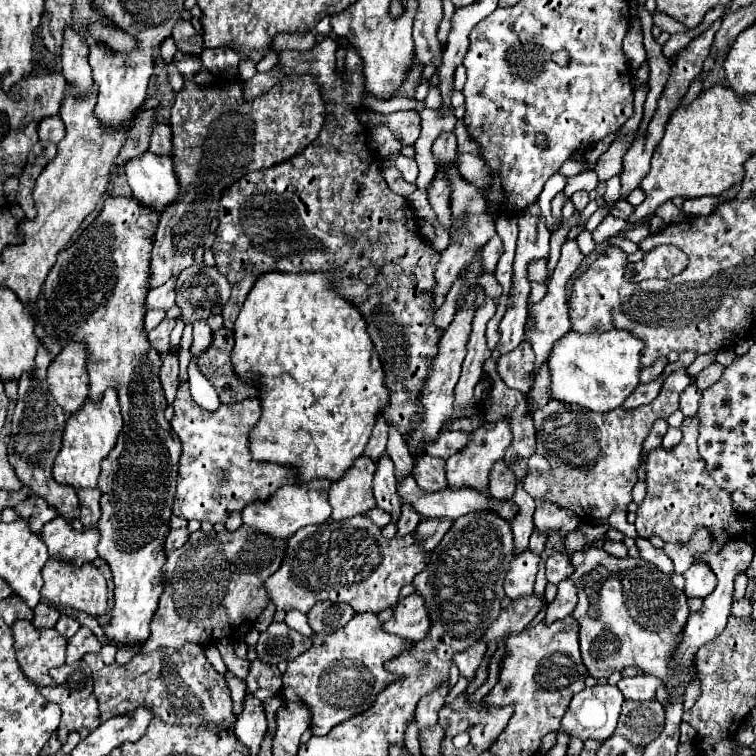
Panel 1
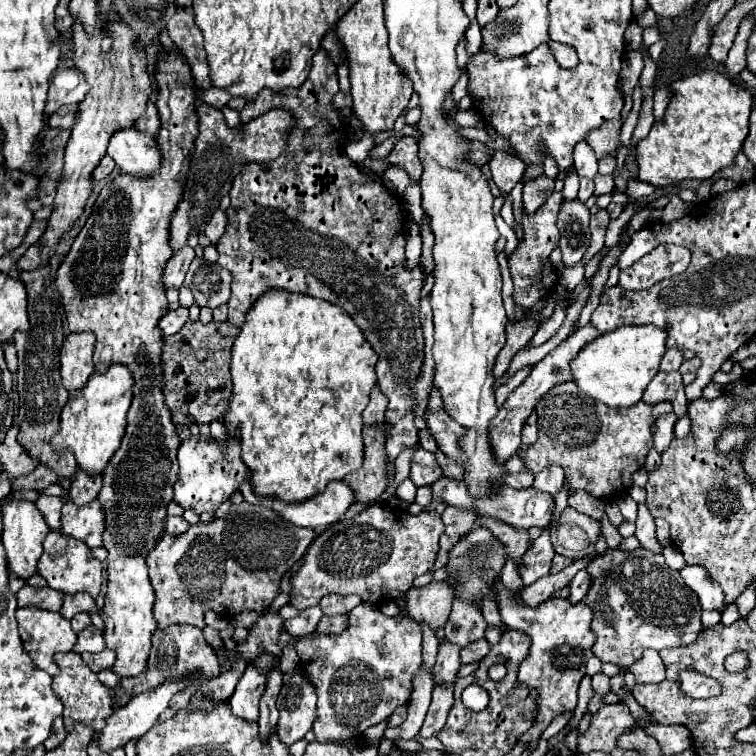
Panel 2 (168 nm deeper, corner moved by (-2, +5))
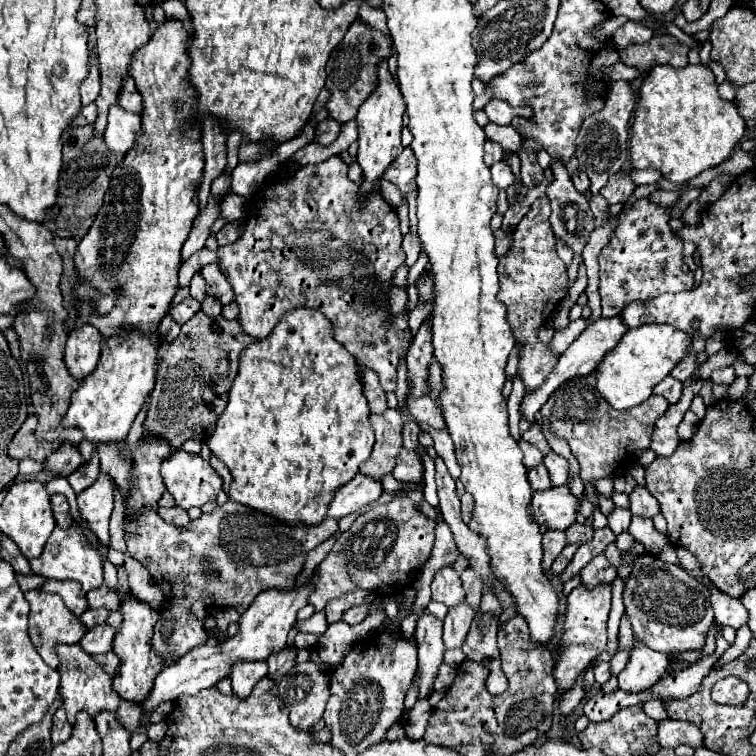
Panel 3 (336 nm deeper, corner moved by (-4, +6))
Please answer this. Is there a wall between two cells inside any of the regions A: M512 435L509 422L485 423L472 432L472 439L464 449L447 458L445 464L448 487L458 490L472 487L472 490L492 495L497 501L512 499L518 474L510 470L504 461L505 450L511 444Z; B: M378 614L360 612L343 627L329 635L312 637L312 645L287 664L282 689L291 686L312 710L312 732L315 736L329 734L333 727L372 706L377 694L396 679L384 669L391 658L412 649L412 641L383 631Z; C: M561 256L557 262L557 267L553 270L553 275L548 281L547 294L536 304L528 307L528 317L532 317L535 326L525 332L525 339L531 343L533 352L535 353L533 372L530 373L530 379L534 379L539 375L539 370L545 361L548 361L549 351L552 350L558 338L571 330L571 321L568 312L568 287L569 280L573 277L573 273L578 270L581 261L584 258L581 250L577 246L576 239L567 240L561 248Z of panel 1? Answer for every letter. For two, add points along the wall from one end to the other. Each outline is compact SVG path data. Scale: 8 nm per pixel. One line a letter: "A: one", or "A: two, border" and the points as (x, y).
A: two, border (503, 459), (499, 459), (489, 470), (486, 493)
B: one
C: one

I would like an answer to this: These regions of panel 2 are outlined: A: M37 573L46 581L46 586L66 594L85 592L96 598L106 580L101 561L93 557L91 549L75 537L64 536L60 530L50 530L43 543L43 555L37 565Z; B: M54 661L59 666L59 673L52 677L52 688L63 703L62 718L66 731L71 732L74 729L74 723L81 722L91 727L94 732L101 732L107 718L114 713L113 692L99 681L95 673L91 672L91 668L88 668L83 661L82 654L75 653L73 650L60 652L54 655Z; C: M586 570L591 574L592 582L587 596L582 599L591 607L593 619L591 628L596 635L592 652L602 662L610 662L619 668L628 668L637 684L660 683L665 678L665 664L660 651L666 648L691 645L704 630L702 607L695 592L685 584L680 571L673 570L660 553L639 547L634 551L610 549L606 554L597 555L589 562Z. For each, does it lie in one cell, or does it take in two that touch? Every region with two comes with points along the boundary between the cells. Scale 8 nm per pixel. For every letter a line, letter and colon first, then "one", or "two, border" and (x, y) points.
A: one
B: one
C: two, border (659, 652), (650, 648), (646, 649), (628, 668)

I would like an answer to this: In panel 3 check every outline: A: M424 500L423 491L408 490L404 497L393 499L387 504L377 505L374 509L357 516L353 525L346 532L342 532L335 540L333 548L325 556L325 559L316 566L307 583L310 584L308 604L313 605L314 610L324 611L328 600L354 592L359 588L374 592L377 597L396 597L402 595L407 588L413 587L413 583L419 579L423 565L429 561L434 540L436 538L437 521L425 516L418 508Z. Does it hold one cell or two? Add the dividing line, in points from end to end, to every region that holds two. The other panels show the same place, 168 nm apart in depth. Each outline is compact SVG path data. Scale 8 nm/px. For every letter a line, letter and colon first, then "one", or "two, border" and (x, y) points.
A: one

